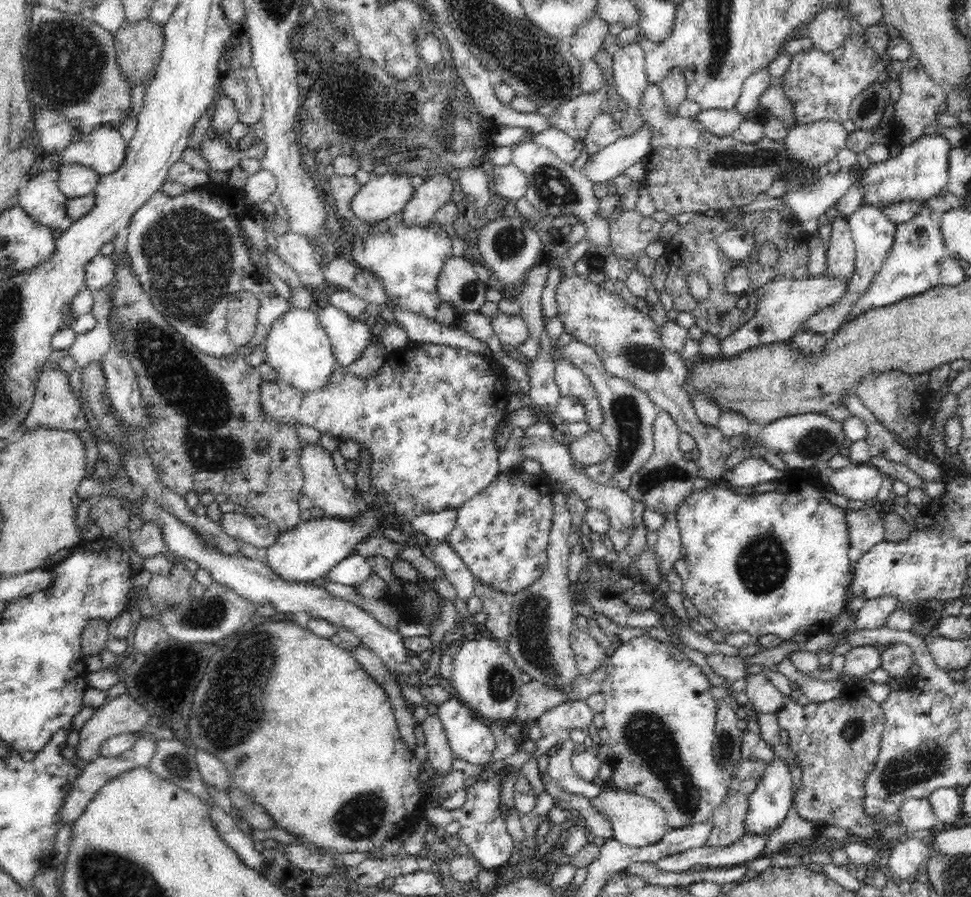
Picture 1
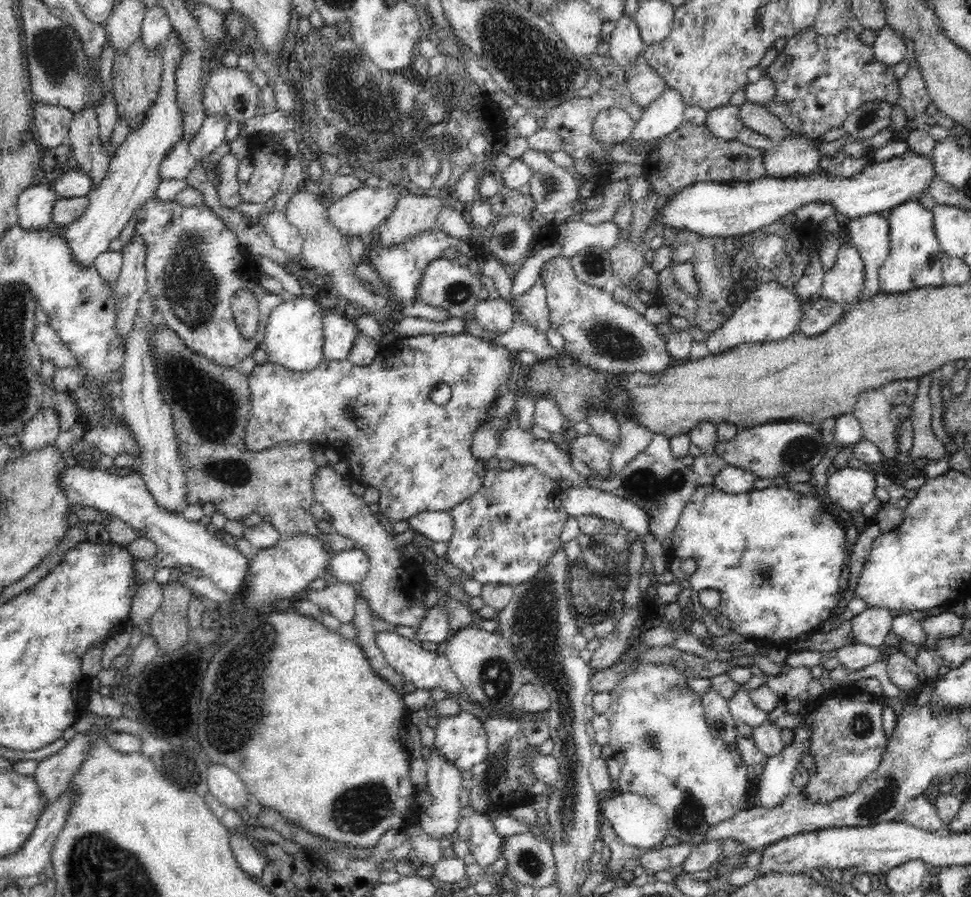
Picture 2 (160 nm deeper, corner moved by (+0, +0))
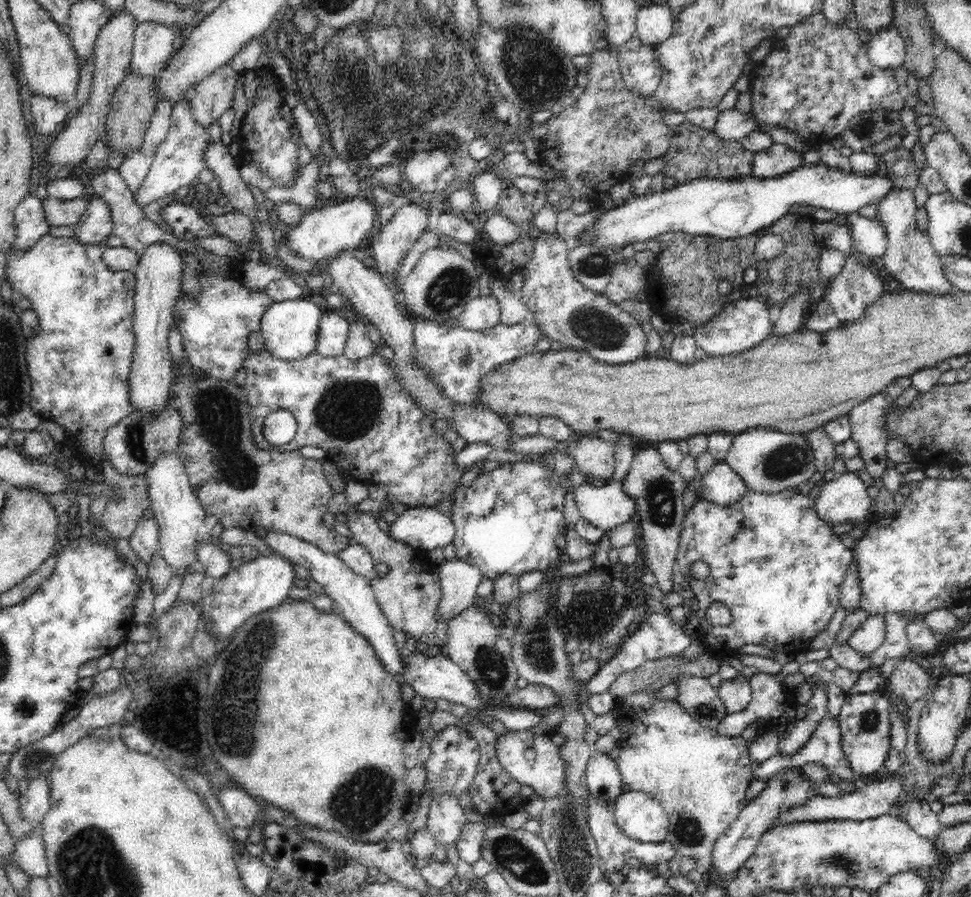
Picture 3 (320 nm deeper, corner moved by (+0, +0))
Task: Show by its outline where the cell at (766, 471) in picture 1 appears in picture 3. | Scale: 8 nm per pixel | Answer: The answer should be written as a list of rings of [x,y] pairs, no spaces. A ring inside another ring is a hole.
[[[717,461],[708,472],[696,479],[696,492],[699,498],[720,505],[738,502],[749,491],[744,480],[725,462]]]

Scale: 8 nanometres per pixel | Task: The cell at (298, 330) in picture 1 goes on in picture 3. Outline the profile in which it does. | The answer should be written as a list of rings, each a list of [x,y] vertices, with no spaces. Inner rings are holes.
[[[309,298],[273,302],[261,320],[261,335],[265,348],[274,357],[296,360],[308,356],[317,347],[322,310]]]

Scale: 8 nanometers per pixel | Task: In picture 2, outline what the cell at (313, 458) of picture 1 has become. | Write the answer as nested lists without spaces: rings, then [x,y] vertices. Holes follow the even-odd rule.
[[[330,464],[319,465],[314,472],[314,500],[320,502],[327,514],[331,515],[332,531],[352,539],[355,546],[363,550],[369,558],[369,575],[359,588],[370,606],[371,615],[384,620],[390,626],[408,626],[414,632],[420,629],[427,610],[423,605],[427,597],[428,582],[423,564],[402,555],[404,546],[412,543],[417,533],[410,526],[401,527],[396,532],[387,532],[368,505],[350,489],[346,476],[336,473]]]

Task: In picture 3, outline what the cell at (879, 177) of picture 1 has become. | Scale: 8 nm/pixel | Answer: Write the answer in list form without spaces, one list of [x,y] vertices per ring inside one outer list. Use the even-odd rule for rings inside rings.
[[[817,163],[804,165],[802,168],[788,172],[780,177],[766,179],[721,180],[700,178],[668,188],[662,192],[648,192],[644,196],[638,196],[634,200],[628,200],[626,204],[618,205],[604,211],[588,228],[591,230],[593,242],[590,244],[600,245],[604,248],[618,246],[622,248],[626,244],[647,242],[654,240],[658,234],[686,233],[690,235],[710,235],[718,238],[738,238],[738,236],[750,236],[760,228],[766,228],[768,224],[774,224],[776,220],[789,214],[793,209],[801,206],[816,206],[826,209],[834,214],[854,214],[862,206],[880,204],[896,187],[886,176],[870,176],[858,174],[842,174],[840,170]]]

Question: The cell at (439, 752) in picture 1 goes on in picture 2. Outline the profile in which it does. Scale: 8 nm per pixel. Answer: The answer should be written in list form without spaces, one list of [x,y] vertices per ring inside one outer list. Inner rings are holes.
[[[436,745],[430,747],[432,750],[431,755],[426,759],[426,792],[432,795],[433,802],[419,816],[419,824],[426,834],[441,839],[455,836],[460,824],[460,810],[463,807],[460,805],[459,798],[463,795],[463,786],[461,783],[463,781],[461,778],[463,772],[458,770],[451,762],[444,760],[441,757],[441,753],[437,752],[437,748],[435,747]]]

